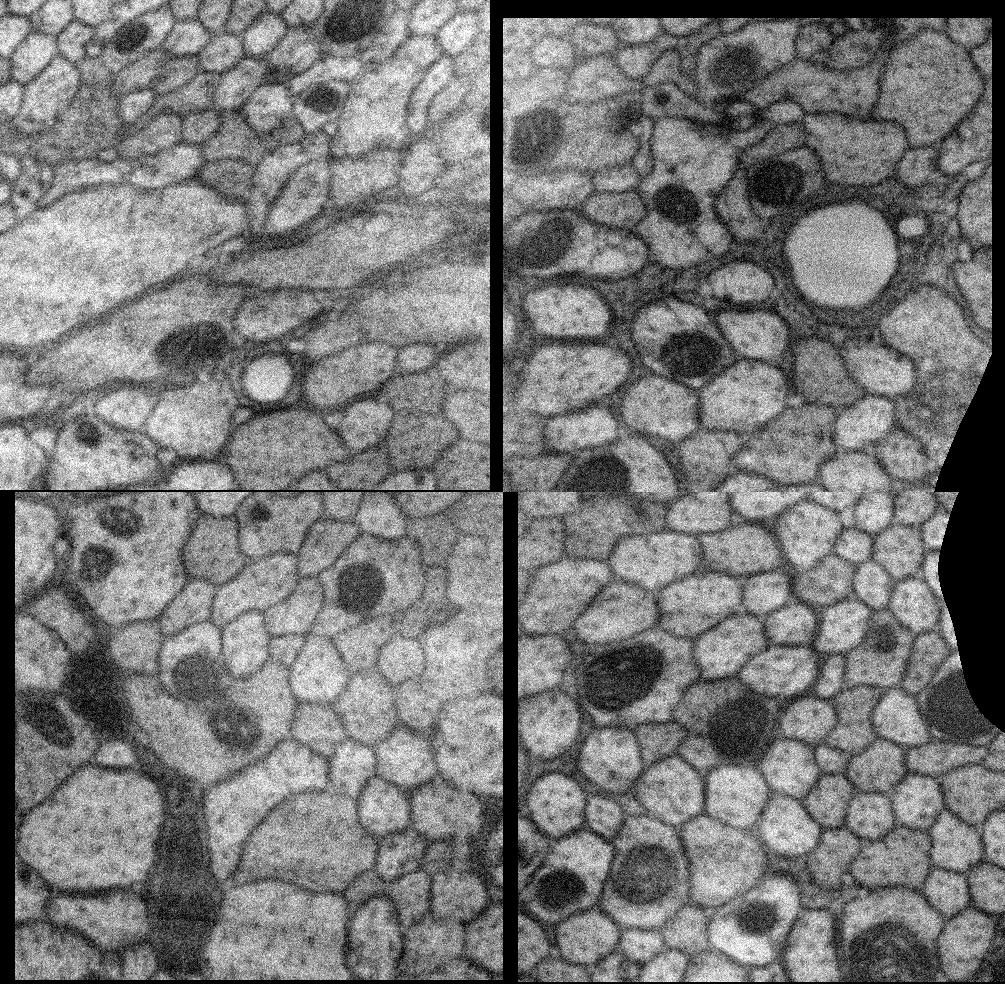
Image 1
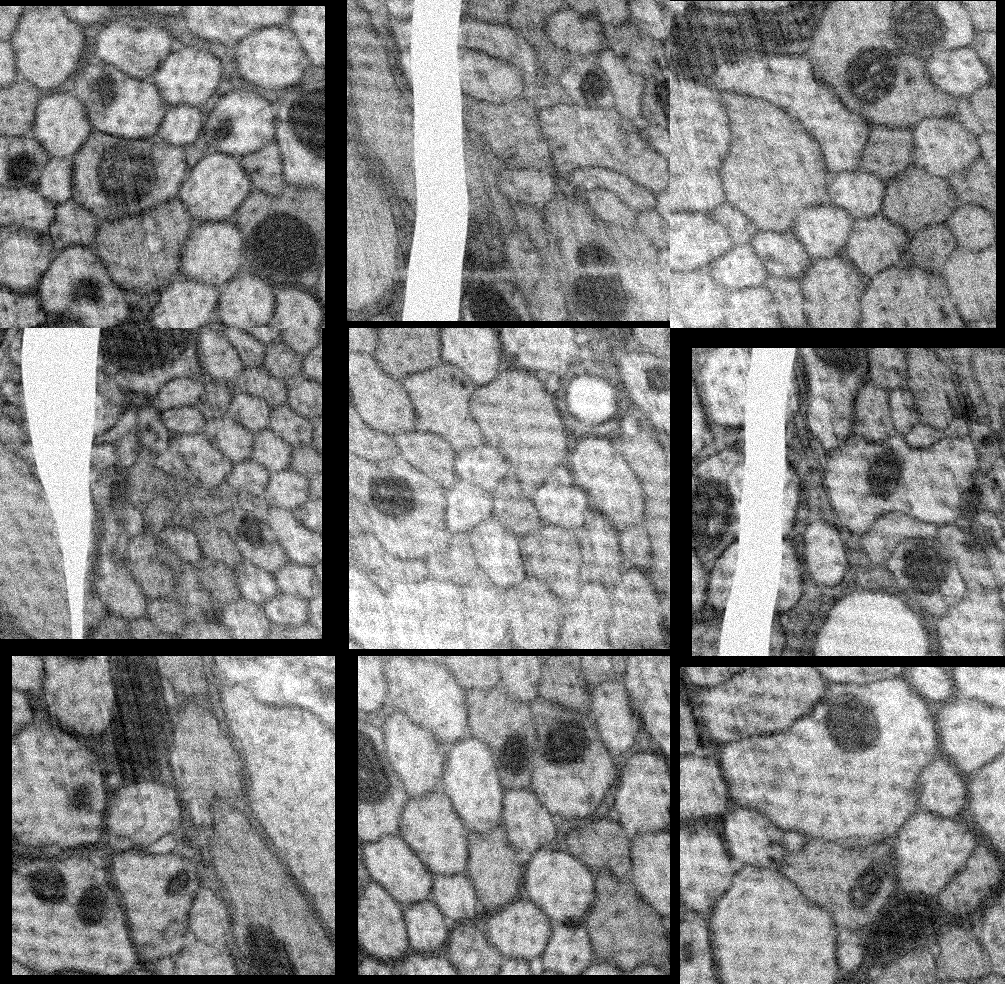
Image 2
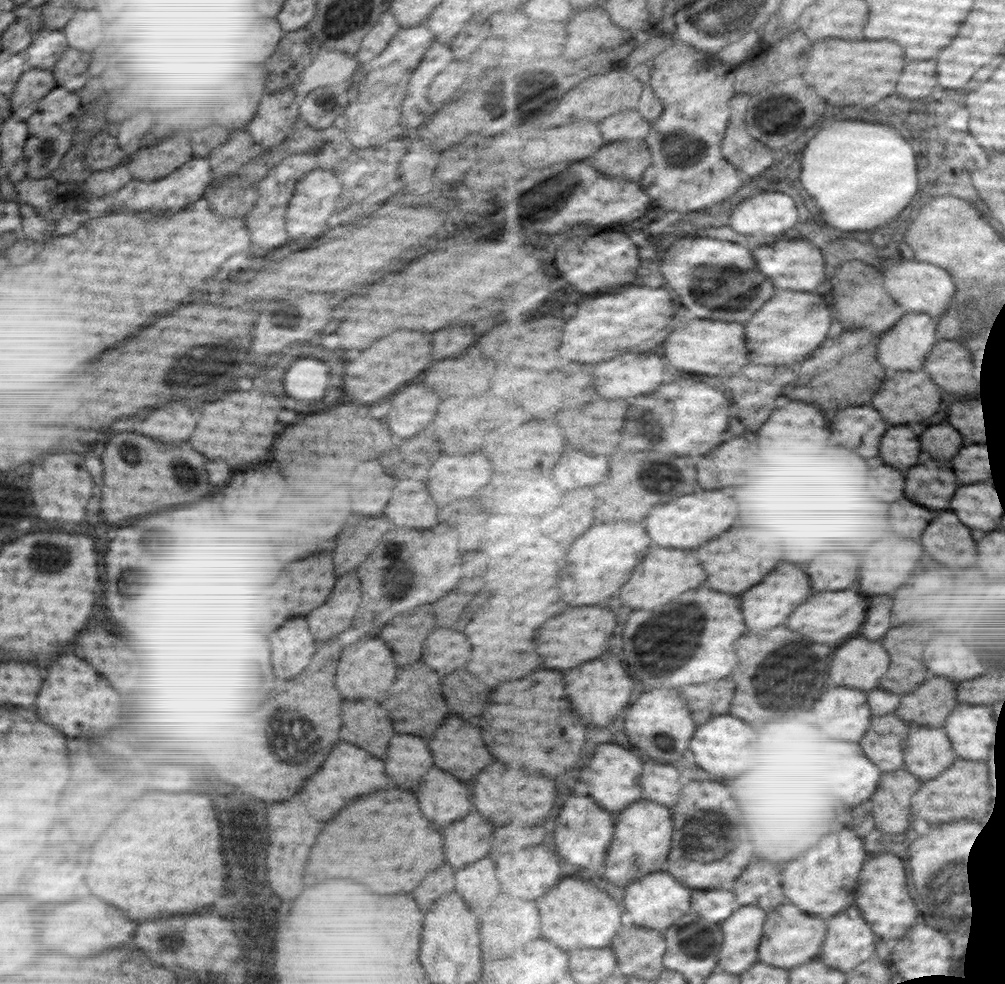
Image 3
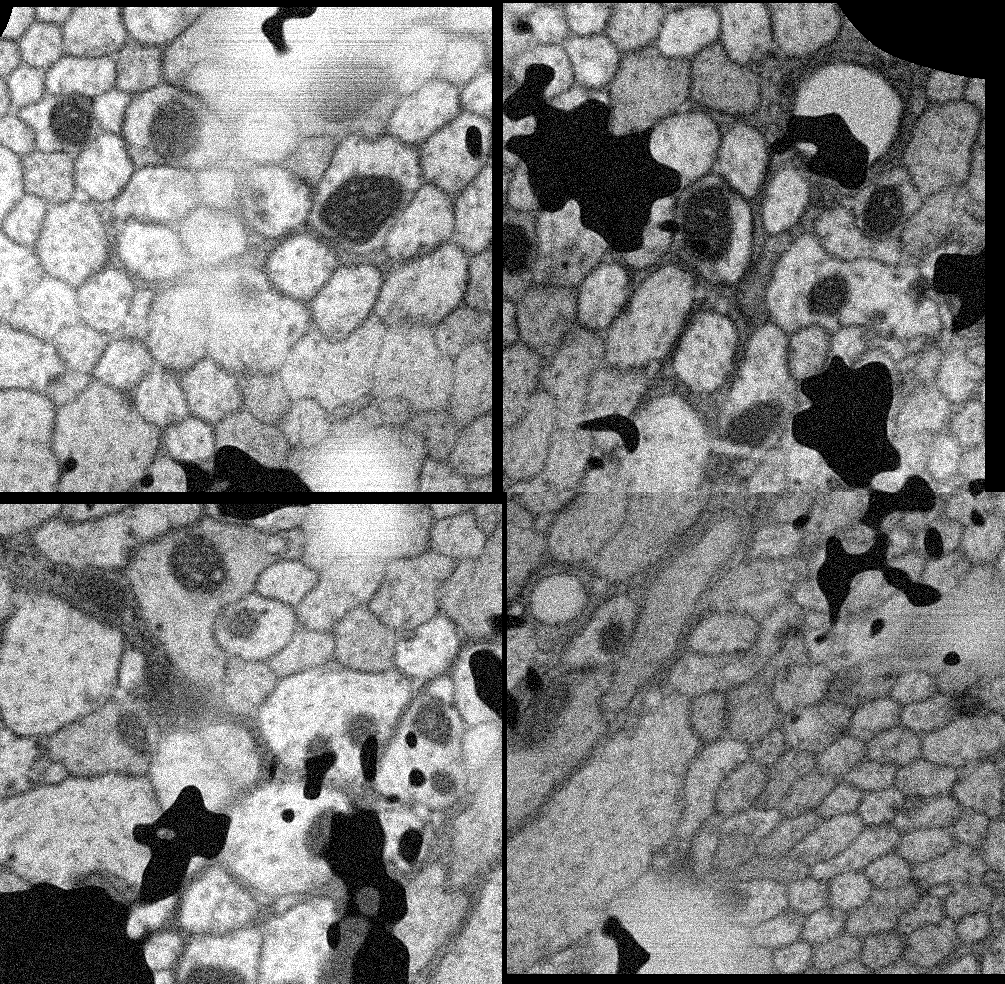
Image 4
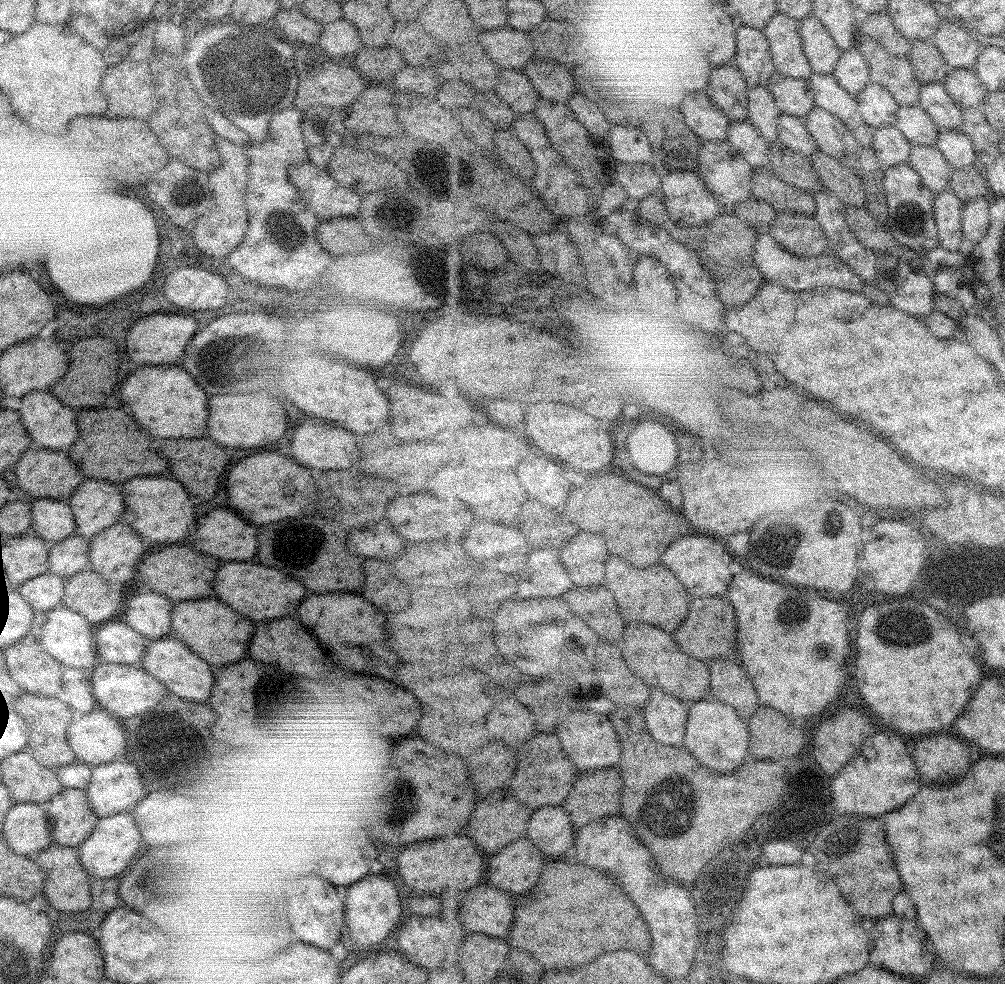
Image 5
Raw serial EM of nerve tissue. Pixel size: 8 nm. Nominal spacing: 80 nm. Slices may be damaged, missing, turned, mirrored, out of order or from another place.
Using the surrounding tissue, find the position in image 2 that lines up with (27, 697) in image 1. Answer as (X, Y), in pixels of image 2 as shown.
(895, 851)

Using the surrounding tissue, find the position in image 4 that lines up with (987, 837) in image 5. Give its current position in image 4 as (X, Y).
(105, 868)

